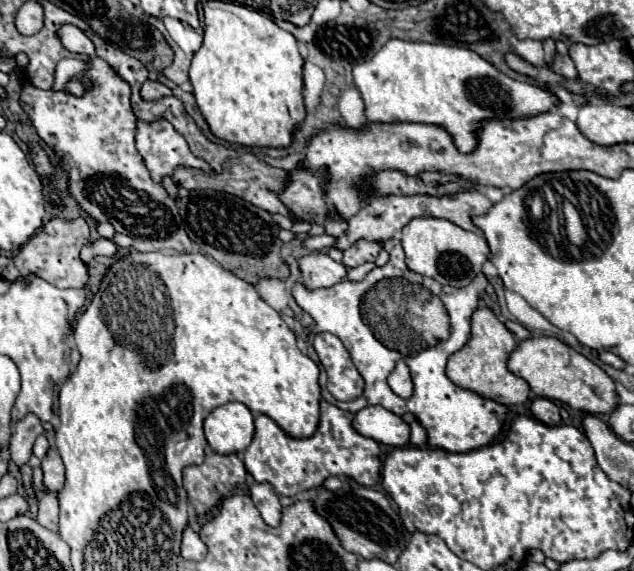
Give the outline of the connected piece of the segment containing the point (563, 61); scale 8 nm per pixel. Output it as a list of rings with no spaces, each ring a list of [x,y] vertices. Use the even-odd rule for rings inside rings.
[[[556,56],[556,60],[548,66],[552,72],[560,74],[562,78],[568,78],[568,80],[578,80],[578,74],[576,74],[576,66],[572,62],[572,58],[568,56]]]

